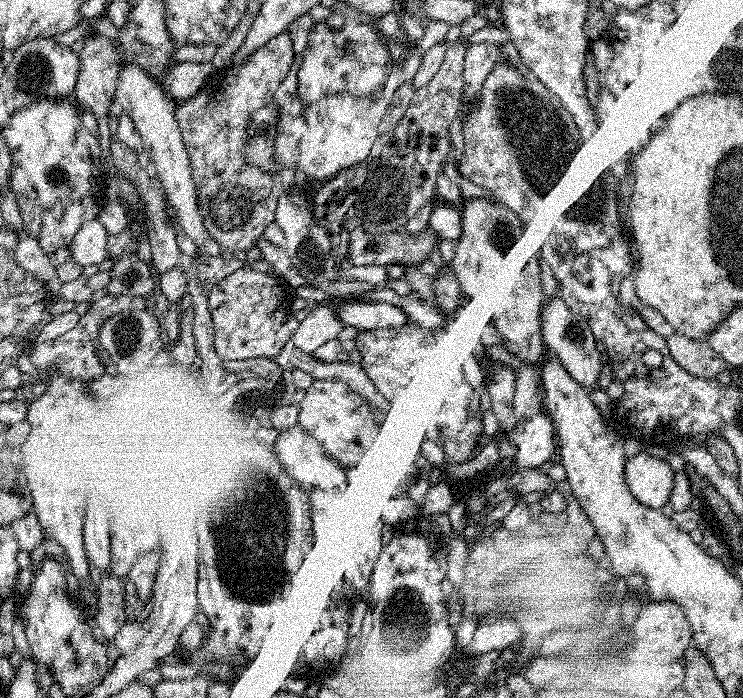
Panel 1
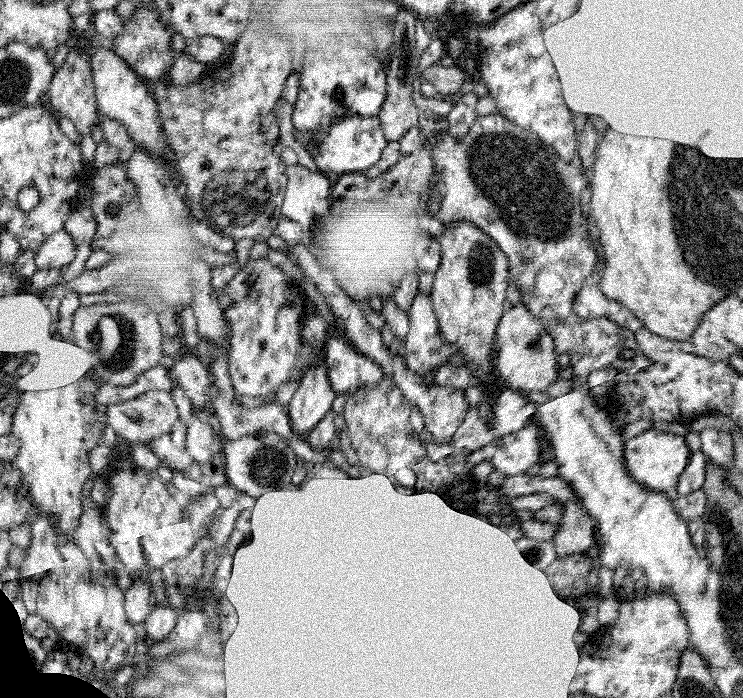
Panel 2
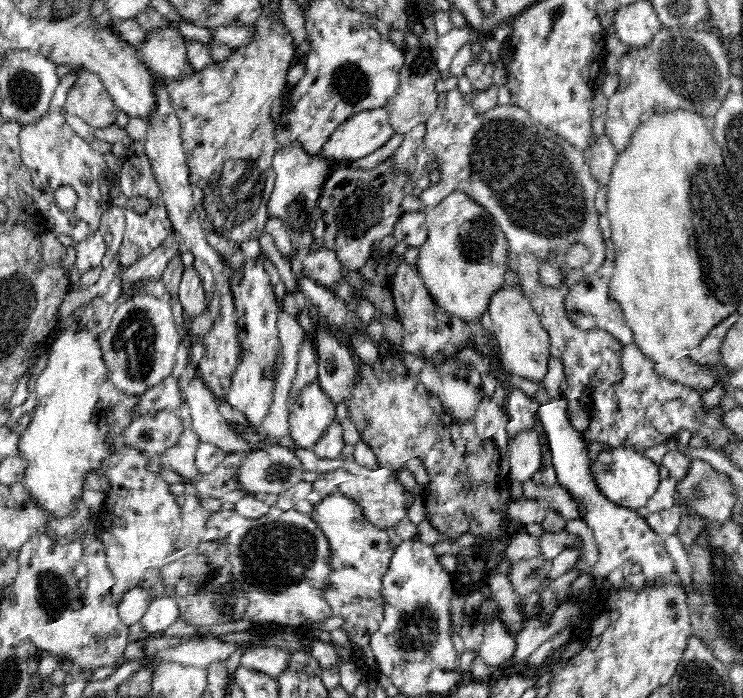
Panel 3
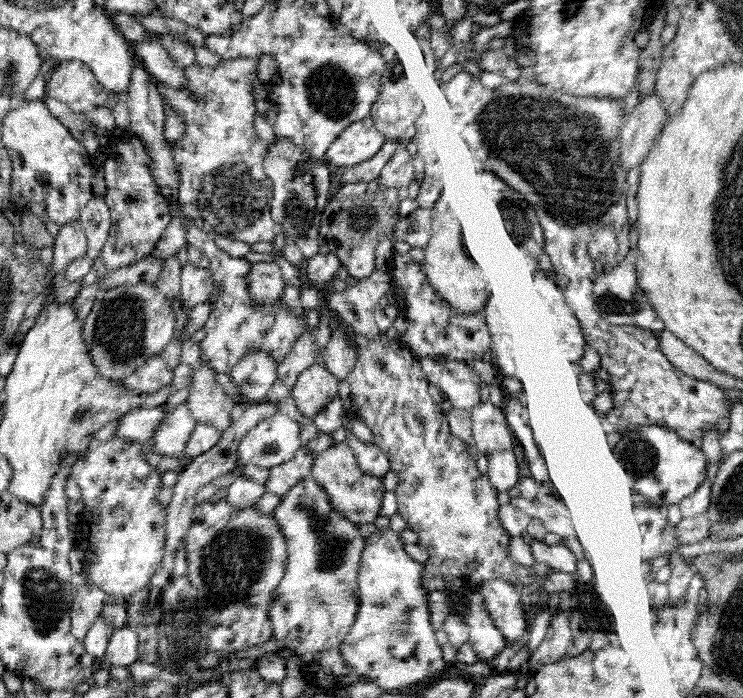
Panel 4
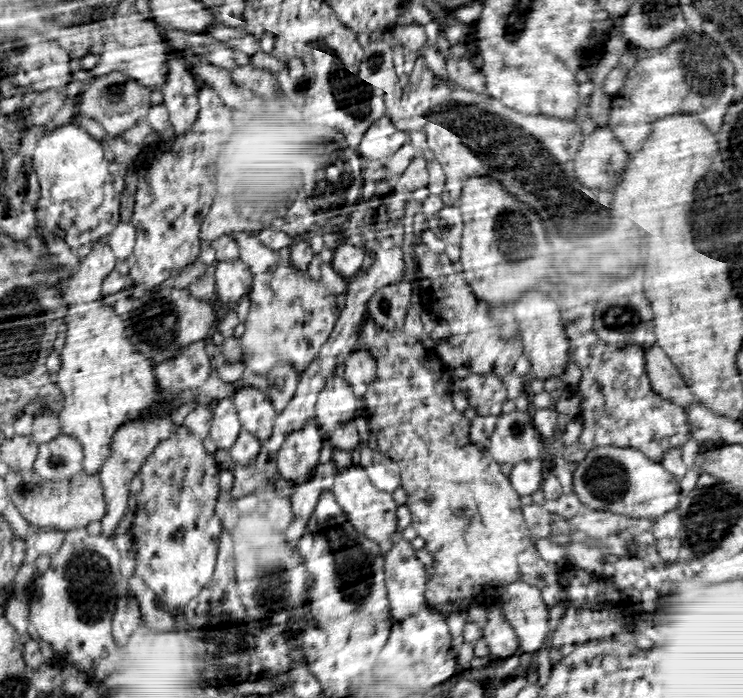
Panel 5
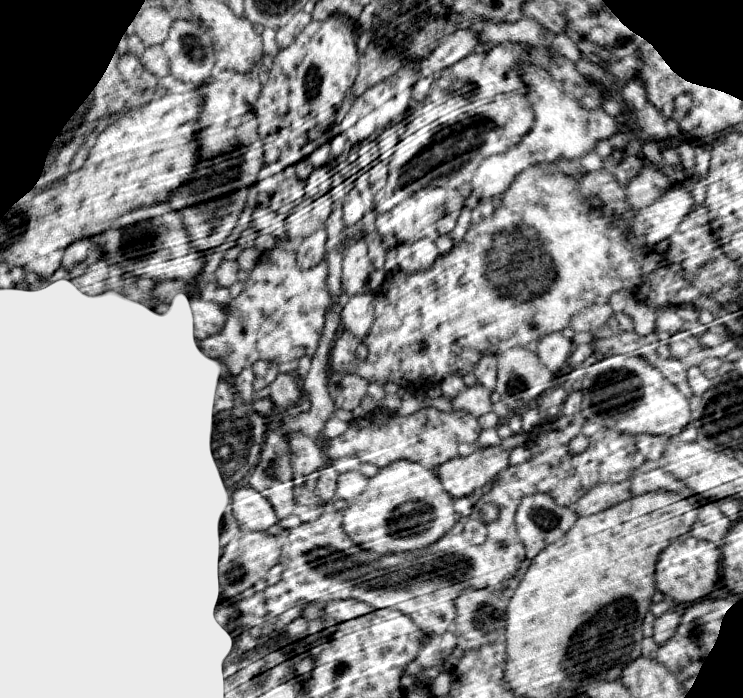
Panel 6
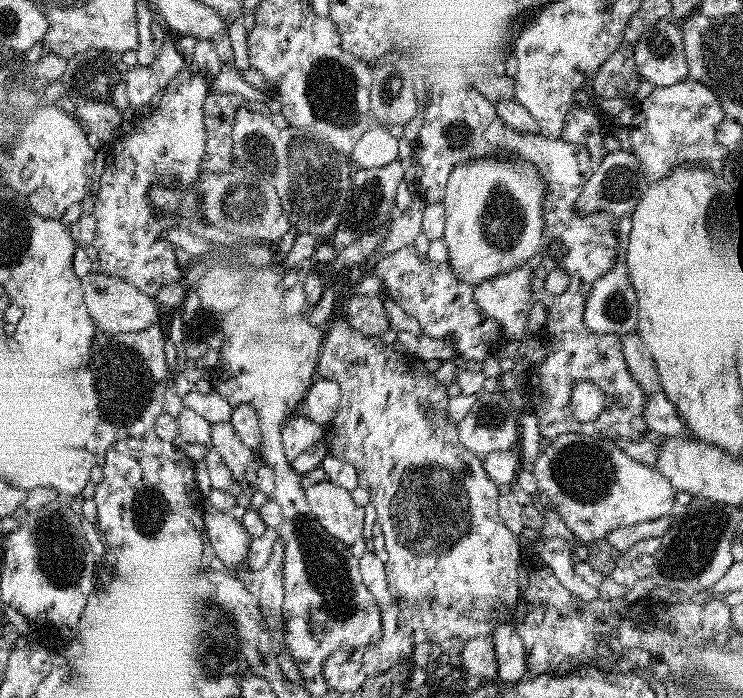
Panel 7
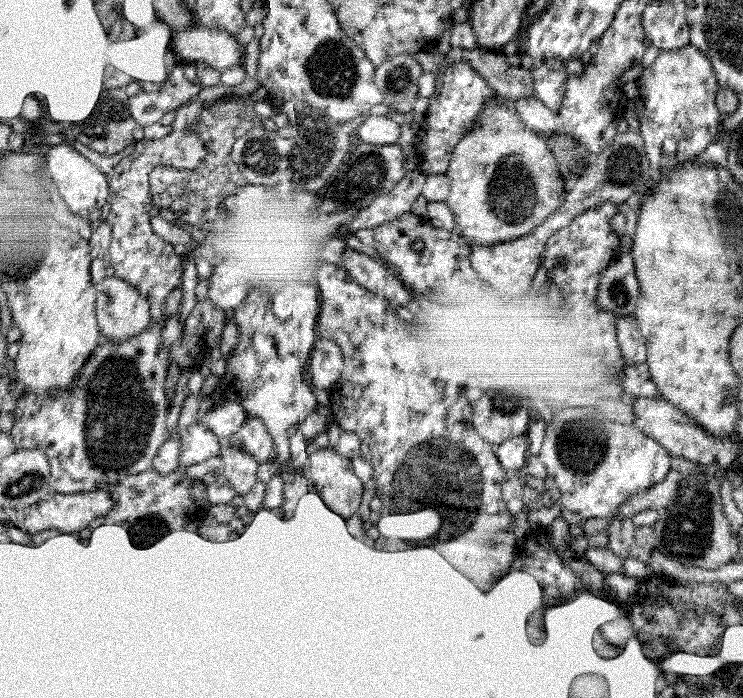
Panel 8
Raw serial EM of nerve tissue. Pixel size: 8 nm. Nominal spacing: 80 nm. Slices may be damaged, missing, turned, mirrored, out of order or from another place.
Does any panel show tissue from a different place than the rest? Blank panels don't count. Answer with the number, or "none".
none

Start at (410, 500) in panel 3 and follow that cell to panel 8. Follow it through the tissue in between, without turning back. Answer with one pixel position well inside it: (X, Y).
(334, 477)

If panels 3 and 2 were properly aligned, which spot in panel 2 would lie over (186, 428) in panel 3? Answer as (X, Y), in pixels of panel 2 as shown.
(178, 411)

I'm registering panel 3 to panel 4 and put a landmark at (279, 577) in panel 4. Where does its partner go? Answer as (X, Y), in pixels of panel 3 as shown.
(319, 567)

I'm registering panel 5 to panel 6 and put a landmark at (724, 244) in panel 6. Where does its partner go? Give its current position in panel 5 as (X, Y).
(598, 651)

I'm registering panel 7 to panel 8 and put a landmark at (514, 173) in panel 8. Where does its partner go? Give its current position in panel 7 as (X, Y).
(507, 192)

